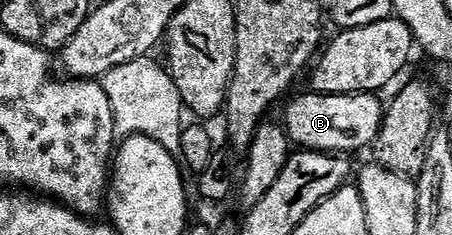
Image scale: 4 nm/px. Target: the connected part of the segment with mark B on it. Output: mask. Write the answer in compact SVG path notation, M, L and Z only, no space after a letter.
M314 92L299 94L283 110L281 125L287 131L288 138L296 147L304 151L315 151L319 154L351 156L354 150L363 150L374 143L375 137L383 123L384 103L378 102L375 94L338 94L337 96L325 96Z

